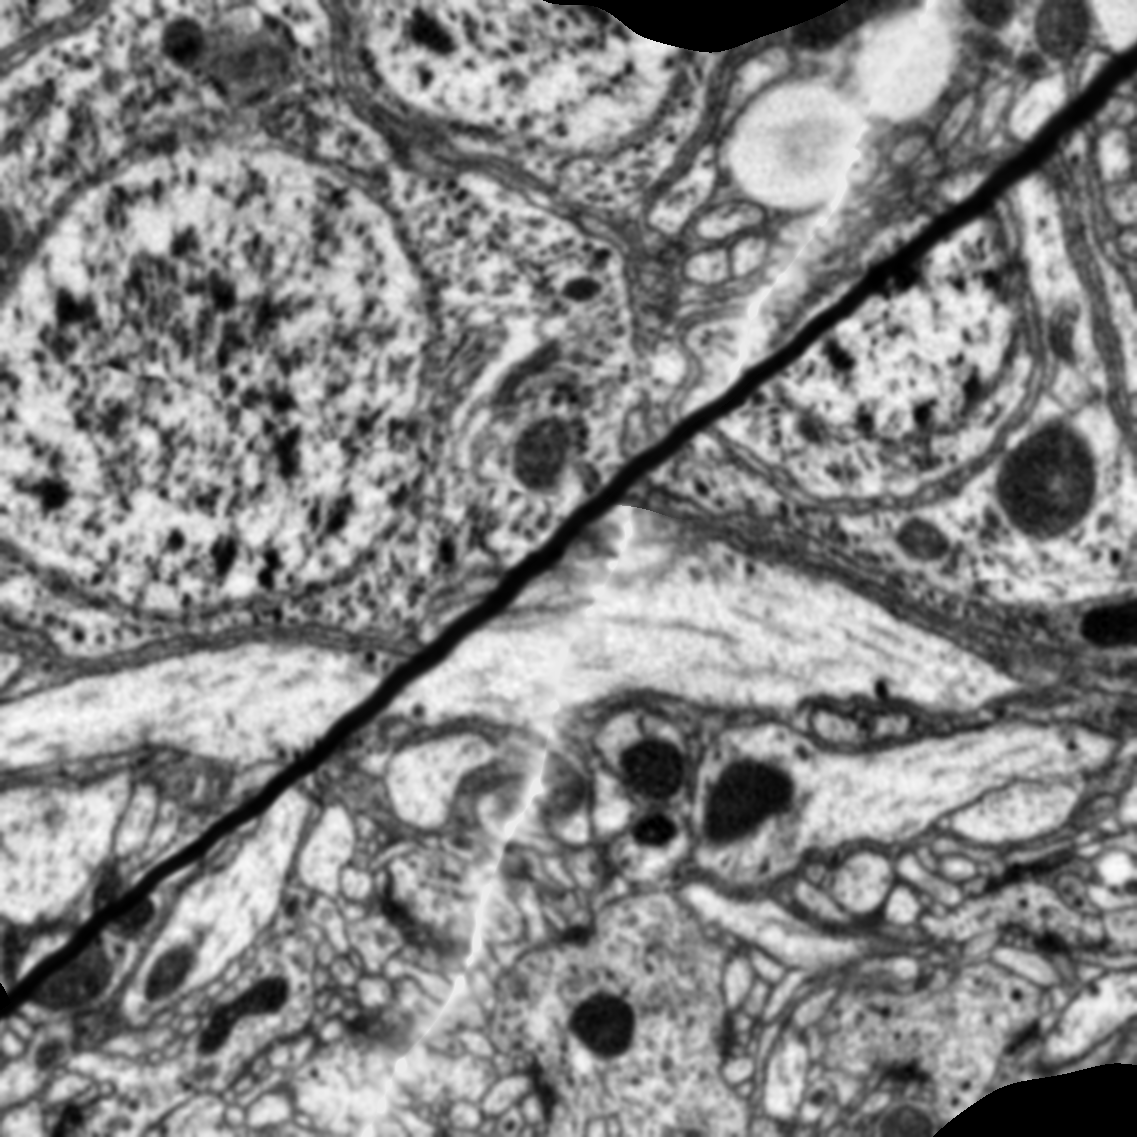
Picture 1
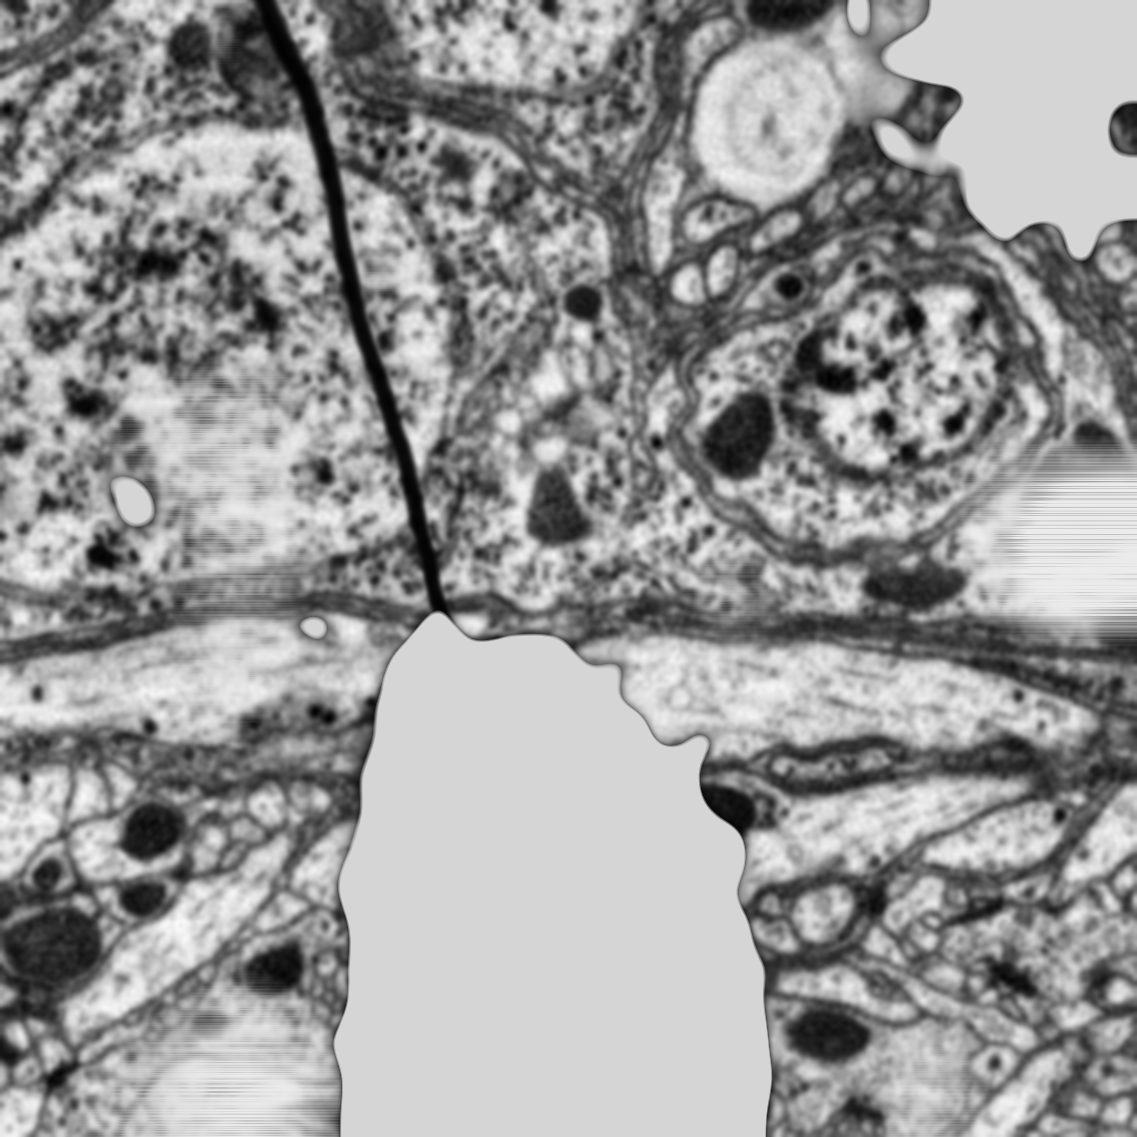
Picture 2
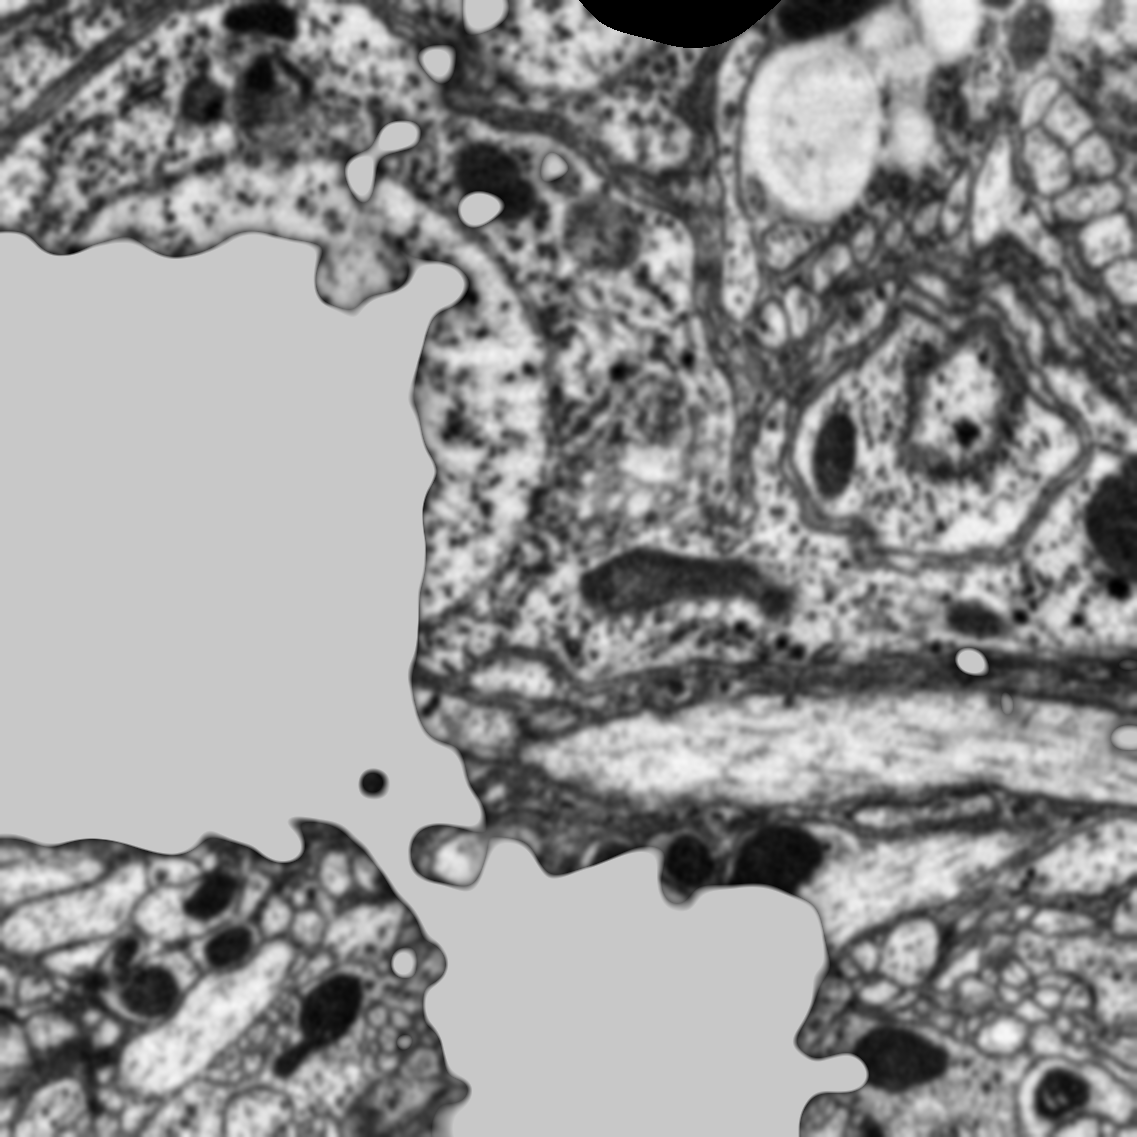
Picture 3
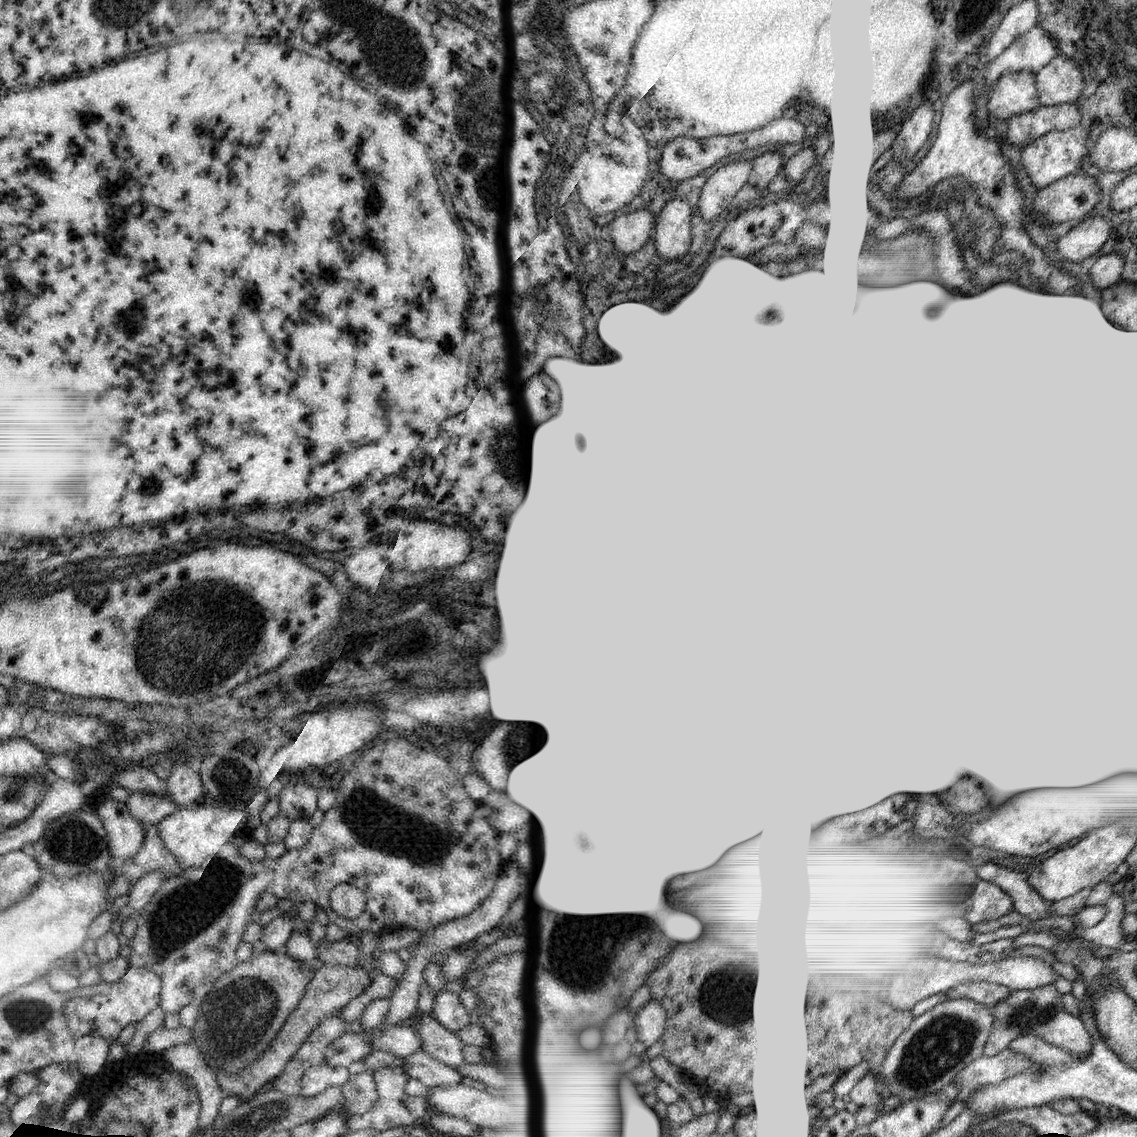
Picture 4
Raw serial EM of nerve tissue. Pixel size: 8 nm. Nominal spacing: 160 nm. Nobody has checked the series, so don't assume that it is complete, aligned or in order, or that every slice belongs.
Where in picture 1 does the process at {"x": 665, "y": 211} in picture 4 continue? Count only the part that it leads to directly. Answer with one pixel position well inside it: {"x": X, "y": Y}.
{"x": 747, "y": 252}

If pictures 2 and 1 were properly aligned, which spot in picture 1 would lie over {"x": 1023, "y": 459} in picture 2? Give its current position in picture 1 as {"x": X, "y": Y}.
{"x": 987, "y": 432}

